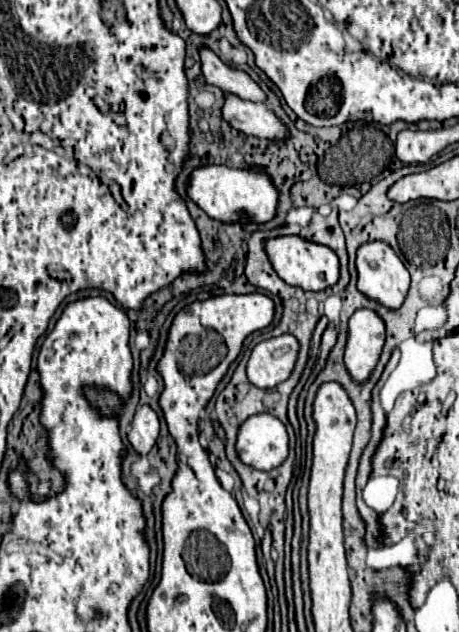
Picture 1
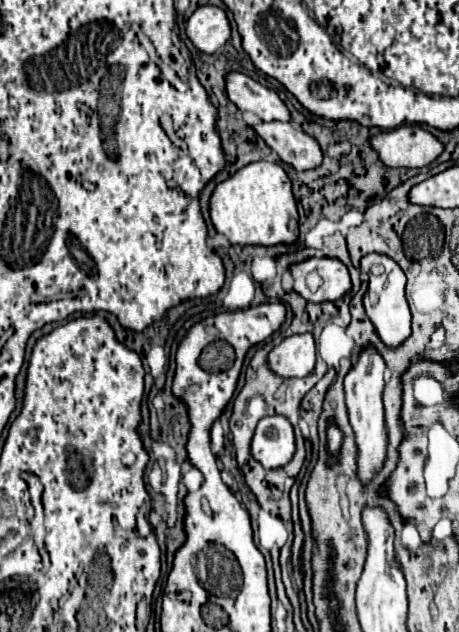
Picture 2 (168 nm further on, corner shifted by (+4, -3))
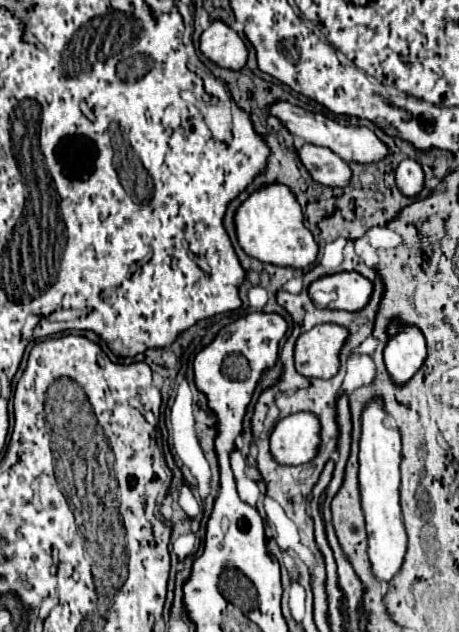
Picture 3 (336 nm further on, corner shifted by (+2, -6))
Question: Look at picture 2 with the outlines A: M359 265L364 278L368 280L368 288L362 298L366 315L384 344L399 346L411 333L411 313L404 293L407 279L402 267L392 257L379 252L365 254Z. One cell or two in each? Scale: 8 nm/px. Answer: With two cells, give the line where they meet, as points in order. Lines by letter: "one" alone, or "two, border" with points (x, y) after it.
A: one

